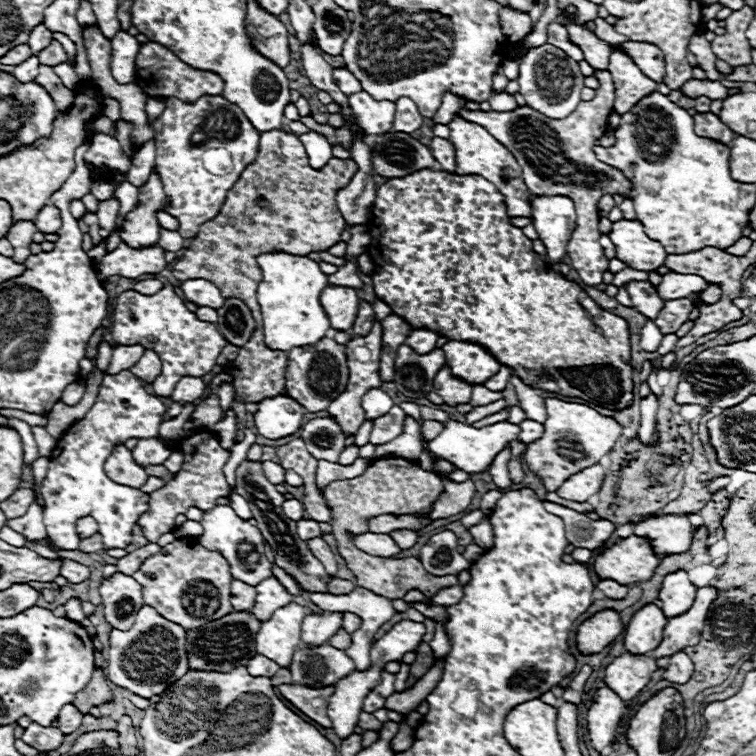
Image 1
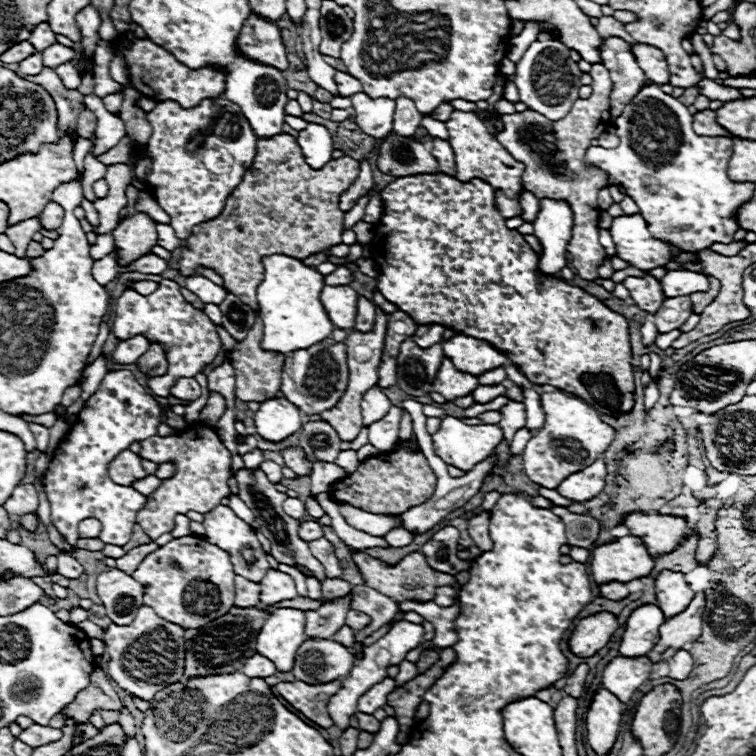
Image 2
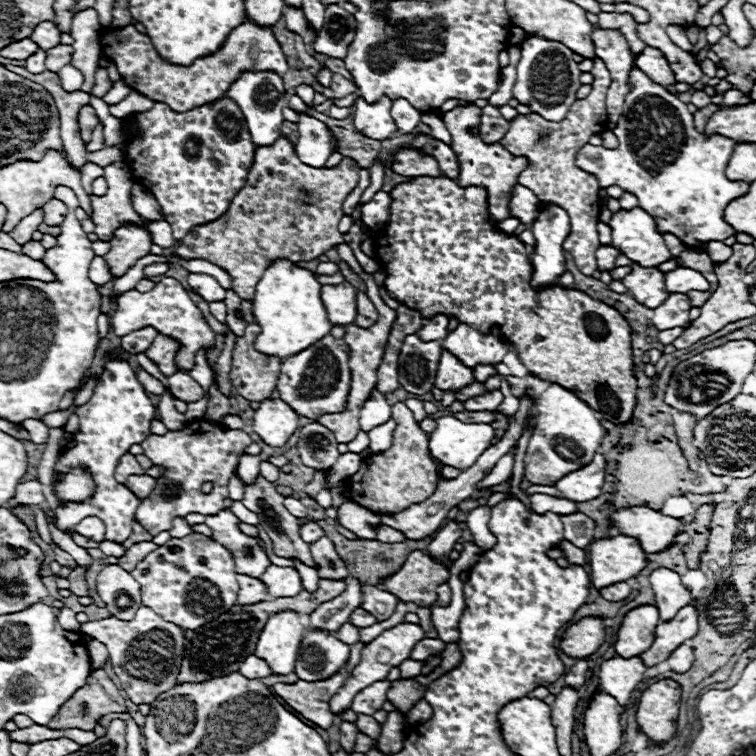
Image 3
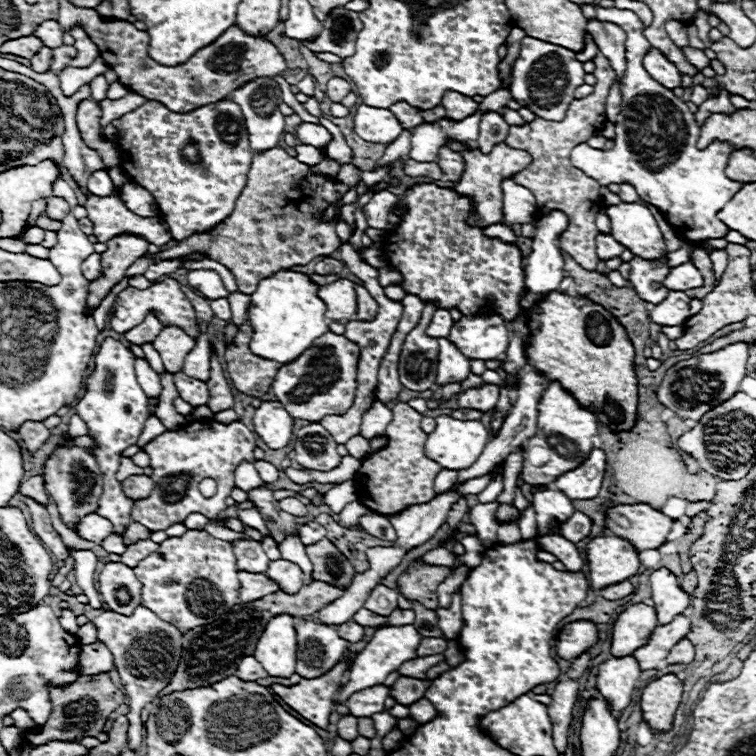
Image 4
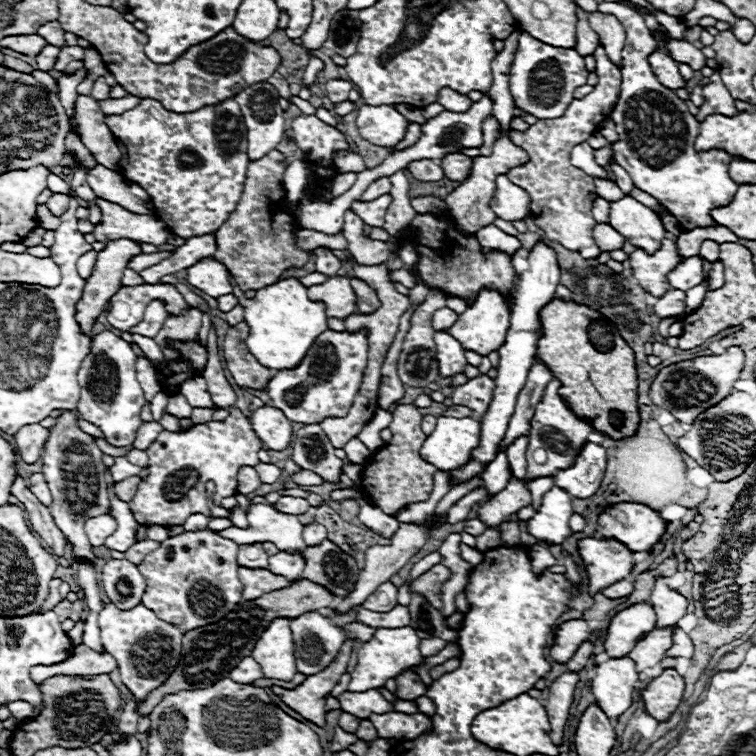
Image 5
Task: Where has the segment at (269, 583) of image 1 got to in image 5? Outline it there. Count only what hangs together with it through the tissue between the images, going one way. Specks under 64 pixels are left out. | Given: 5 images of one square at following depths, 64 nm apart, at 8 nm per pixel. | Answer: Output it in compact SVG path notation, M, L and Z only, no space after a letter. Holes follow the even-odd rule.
M278 552L276 556L270 556L270 568L268 570L278 574L278 576L284 576L290 584L298 578L304 578L302 576L304 562L298 556L290 556L286 552Z

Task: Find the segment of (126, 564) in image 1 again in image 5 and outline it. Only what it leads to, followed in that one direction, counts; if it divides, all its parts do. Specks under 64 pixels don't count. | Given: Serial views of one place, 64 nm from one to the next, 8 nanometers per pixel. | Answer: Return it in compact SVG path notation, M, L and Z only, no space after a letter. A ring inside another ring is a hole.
M140 540L140 542L134 542L134 544L124 552L124 558L130 560L132 564L140 564L146 554L150 554L154 548L158 548L158 544L160 544L160 542L154 542L154 540Z

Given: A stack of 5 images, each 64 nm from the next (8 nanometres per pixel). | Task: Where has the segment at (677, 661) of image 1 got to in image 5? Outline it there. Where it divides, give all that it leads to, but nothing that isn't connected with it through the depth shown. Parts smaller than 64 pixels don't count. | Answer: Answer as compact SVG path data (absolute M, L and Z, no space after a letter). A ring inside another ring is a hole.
M678 628L678 632L674 634L674 646L670 648L670 652L666 652L666 656L672 656L672 658L678 658L678 656L692 658L692 652L694 652L692 640L688 638L686 632L682 632L682 630Z

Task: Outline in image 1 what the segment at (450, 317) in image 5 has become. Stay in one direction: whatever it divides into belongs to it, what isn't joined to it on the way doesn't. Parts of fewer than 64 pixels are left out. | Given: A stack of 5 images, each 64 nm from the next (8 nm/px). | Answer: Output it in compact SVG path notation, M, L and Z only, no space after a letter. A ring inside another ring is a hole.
M412 330L406 336L404 344L410 344L410 348L414 348L414 352L418 352L418 354L426 354L434 348L436 340L438 340L438 334L430 332L430 330Z

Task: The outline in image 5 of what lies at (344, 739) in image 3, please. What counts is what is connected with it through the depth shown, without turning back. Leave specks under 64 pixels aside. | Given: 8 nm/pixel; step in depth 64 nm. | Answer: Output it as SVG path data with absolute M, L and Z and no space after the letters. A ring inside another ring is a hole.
M342 712L340 714L340 720L338 720L338 726L344 730L344 732L356 732L356 728L358 728L358 724L360 724L360 718L356 718L356 716L352 716L352 714L346 714L346 712Z

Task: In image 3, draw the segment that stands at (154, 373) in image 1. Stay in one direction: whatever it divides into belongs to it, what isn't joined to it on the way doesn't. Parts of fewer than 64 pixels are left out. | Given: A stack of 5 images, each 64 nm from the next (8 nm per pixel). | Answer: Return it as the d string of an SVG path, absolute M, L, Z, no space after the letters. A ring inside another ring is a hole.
M158 334L154 342L146 350L146 356L158 367L166 377L176 372L174 357L180 348L180 343L175 342L166 335Z

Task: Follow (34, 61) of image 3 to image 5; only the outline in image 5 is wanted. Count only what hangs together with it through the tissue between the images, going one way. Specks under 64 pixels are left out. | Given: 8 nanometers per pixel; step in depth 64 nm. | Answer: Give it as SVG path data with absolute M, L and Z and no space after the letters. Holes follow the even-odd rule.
M46 46L42 48L42 52L36 56L36 68L42 70L42 72L50 72L52 66L54 66L54 60L58 56L58 48L56 46Z

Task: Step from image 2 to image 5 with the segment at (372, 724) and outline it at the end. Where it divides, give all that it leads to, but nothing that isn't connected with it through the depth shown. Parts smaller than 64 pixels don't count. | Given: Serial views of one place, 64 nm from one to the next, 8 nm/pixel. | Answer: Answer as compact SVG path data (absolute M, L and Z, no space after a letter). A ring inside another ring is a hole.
M362 720L360 722L360 726L358 726L358 730L356 730L356 736L360 738L360 740L366 740L366 742L372 742L372 740L376 740L376 728L372 726L372 722L370 720Z

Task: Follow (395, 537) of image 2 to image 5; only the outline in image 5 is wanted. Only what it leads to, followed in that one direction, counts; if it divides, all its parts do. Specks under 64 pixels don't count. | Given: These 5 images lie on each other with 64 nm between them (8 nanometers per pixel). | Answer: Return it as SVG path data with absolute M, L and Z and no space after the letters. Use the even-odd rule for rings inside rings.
M358 494L356 502L358 502L358 508L360 508L358 518L360 518L360 522L362 522L366 528L370 528L372 532L376 532L376 534L380 534L380 536L384 536L384 538L392 538L392 536L394 536L394 532L396 532L396 528L398 528L398 520L396 520L394 516L382 514L380 508L374 508L374 504L366 502L366 500L362 498L362 494Z

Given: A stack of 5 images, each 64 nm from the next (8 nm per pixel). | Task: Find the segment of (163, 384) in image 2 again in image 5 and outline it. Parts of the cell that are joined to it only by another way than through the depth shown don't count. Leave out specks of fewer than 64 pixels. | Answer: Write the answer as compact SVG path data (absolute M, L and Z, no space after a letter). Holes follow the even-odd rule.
M142 284L142 286L122 286L110 298L106 316L116 330L130 330L144 316L146 306L152 300L164 300L168 314L182 314L190 306L174 284ZM138 357L135 362L138 382L144 390L146 400L150 402L158 392L162 392L163 386L158 379L157 372L150 361L145 357Z

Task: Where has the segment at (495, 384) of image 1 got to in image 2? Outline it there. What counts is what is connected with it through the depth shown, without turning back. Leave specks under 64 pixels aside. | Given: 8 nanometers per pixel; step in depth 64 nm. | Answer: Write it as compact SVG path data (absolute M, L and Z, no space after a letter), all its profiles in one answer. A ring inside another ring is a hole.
M496 368L496 370L492 370L492 372L486 372L482 378L478 378L480 380L480 384L482 386L494 386L494 384L502 384L502 380L506 378L506 370L504 368Z

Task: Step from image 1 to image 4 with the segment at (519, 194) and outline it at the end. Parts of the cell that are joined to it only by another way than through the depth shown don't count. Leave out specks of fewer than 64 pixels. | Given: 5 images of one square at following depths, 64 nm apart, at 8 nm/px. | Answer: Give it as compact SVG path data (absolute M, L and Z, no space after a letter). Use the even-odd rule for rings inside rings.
M446 92L442 104L446 108L446 118L456 120L456 122L472 116L478 110L478 104L474 100L466 98L466 96L458 96L456 92ZM496 144L492 152L484 154L480 148L472 150L462 150L460 152L464 158L464 176L456 182L458 192L470 192L474 200L478 200L478 224L490 226L494 222L502 222L502 180L512 178L520 170L524 170L530 164L530 154L528 152L514 152L506 144Z

